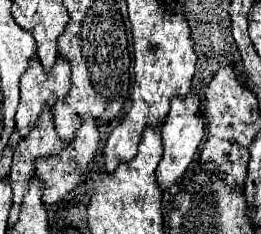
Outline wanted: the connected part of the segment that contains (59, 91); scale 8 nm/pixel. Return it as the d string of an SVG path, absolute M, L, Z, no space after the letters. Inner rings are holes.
M62 55L56 59L54 71L42 71L42 65L34 57L20 83L20 105L16 113L16 129L20 137L26 137L38 123L44 107L54 107L56 101L66 99L70 91L70 67Z

